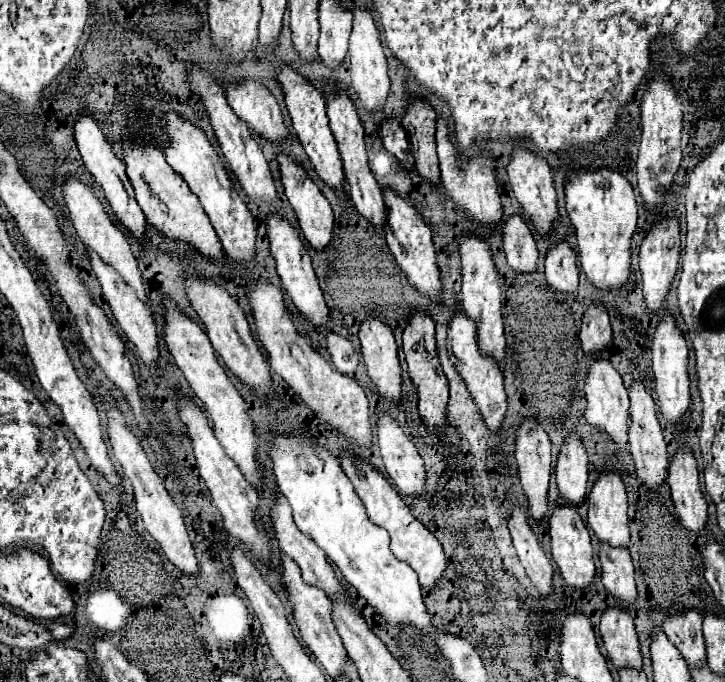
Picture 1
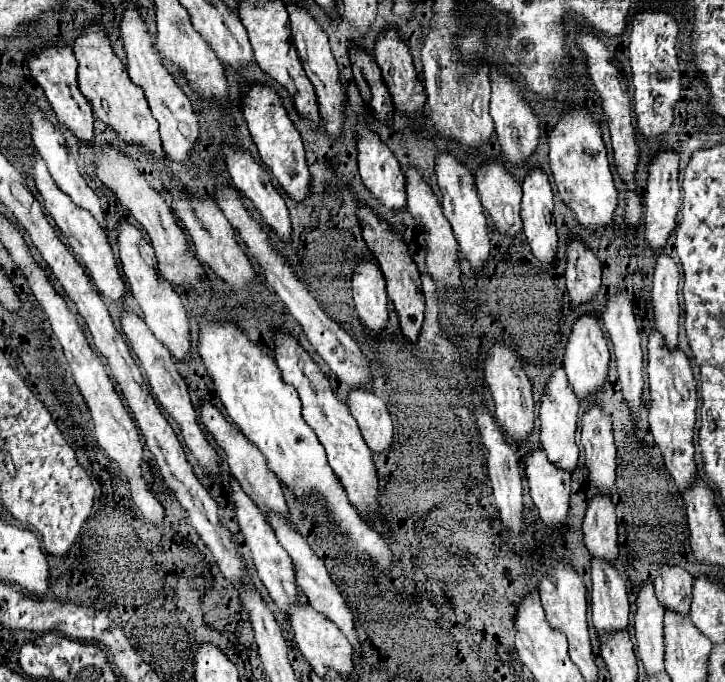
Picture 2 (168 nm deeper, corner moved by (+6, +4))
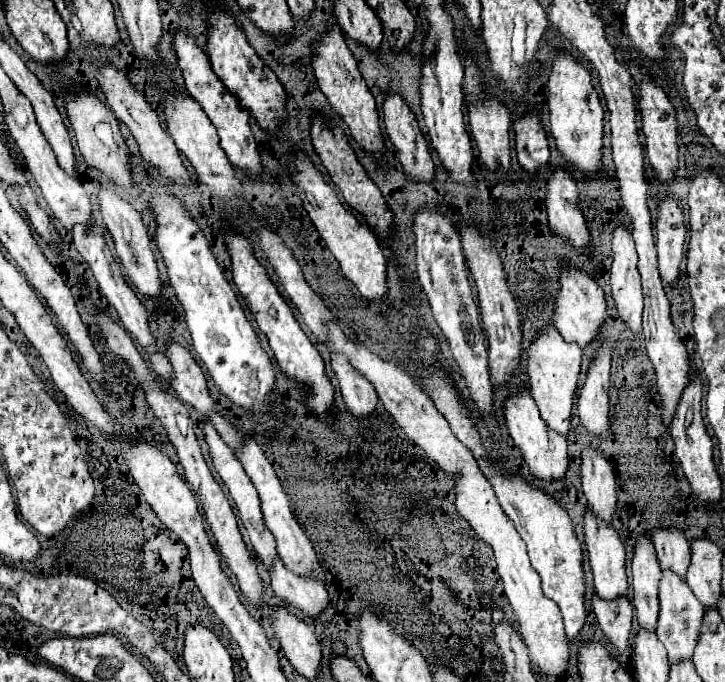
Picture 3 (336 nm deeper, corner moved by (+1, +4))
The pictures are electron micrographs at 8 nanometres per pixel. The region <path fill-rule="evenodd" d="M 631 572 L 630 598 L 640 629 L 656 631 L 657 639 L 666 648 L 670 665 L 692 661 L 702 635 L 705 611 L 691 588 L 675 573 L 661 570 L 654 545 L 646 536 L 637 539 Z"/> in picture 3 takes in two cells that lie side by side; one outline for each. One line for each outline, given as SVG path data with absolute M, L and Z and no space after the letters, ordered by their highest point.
M646 536L637 539L631 572L630 598L639 627L642 631L658 631L662 570L656 558L654 545Z
M662 571L659 587L659 621L657 639L666 648L670 665L692 661L695 648L698 647L699 636L702 635L702 627L705 619L705 611L695 594L686 584L686 581L678 578L673 572Z

